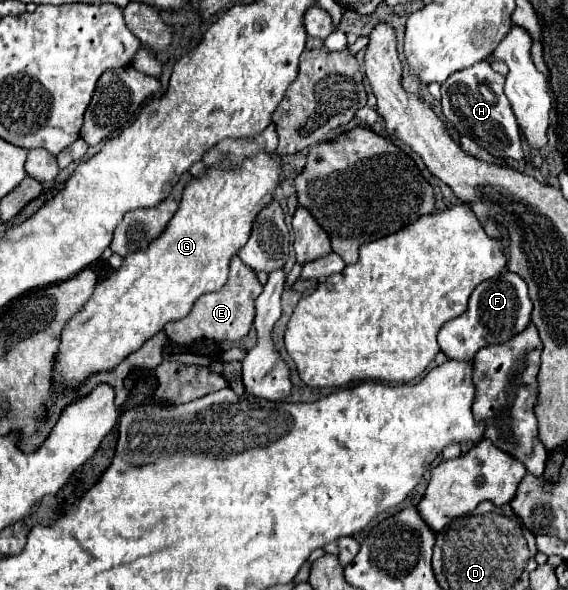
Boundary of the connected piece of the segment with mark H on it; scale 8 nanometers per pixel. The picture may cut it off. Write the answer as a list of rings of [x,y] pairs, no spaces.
[[[482,59],[478,65],[452,73],[442,83],[442,113],[456,127],[460,135],[468,135],[476,145],[486,149],[494,157],[522,159],[522,145],[518,135],[518,123],[510,103],[502,91],[504,77]]]

